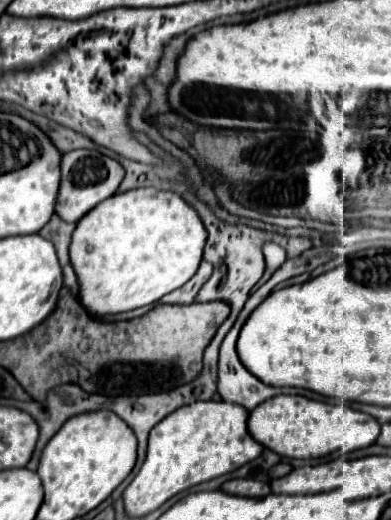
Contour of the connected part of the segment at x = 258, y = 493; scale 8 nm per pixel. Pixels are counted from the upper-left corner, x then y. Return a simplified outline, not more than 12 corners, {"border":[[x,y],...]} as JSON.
{"border":[[229,479],[225,493],[267,497],[269,483],[257,479]]}

